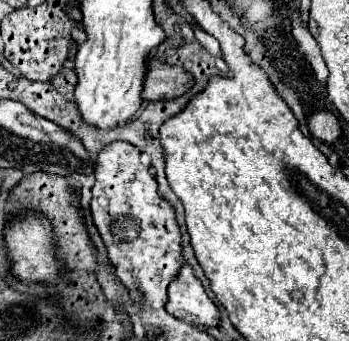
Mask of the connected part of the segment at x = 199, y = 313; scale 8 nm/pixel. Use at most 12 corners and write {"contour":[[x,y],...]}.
{"contour":[[192,266],[168,286],[166,310],[190,324],[218,324]]}

